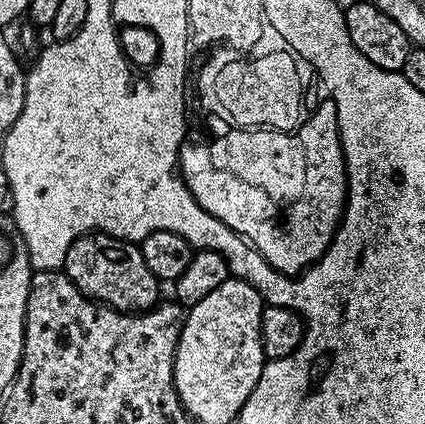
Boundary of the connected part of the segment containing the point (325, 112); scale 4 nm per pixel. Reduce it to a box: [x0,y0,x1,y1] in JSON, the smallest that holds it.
[232,101,346,275]

